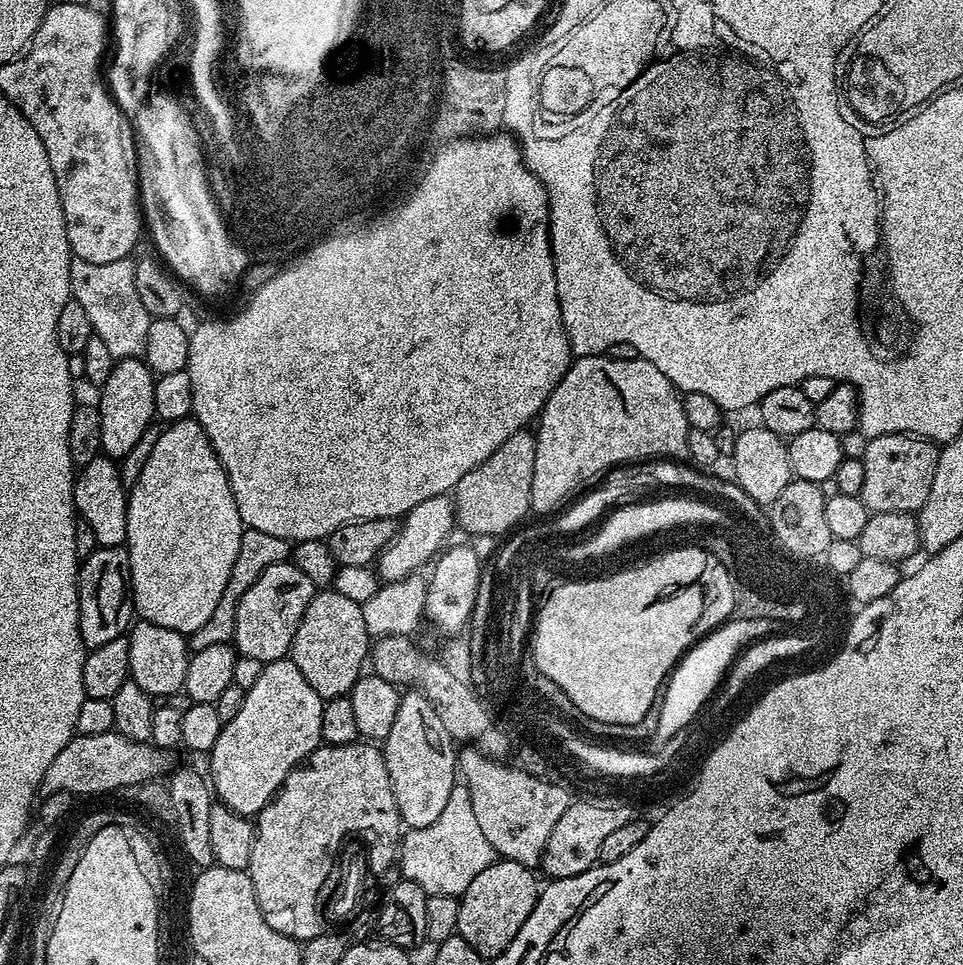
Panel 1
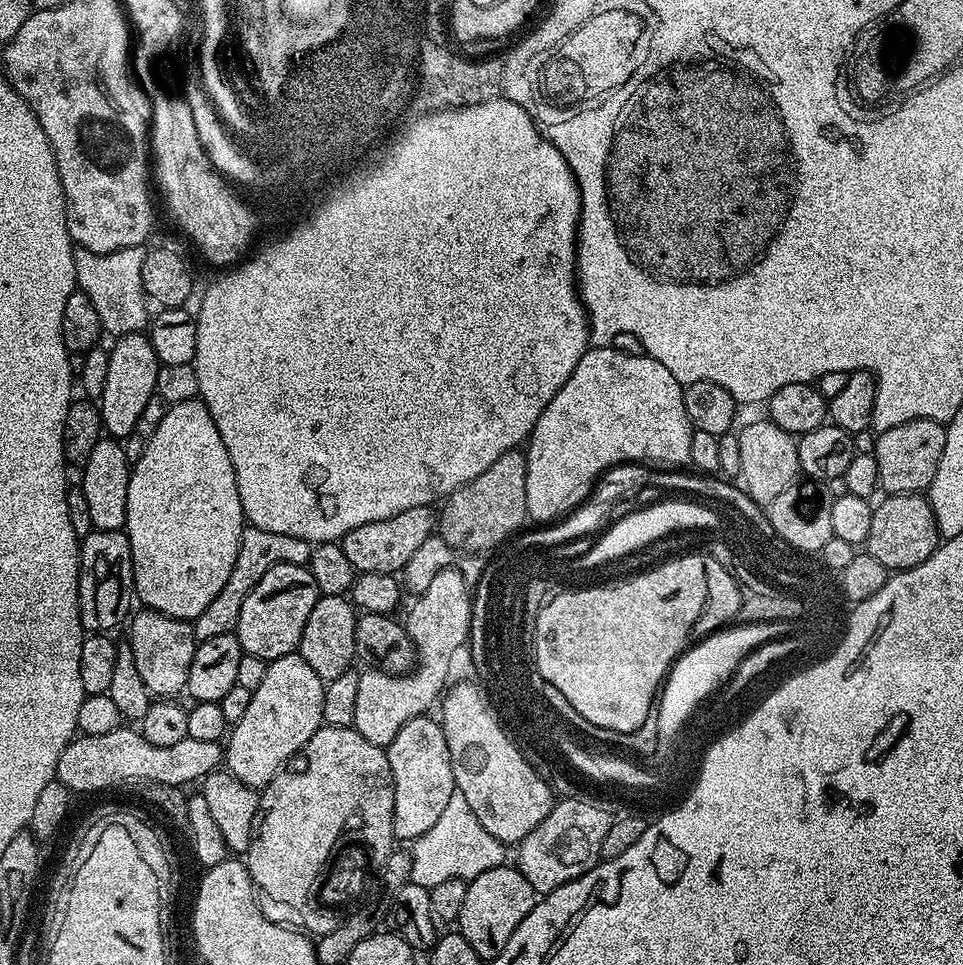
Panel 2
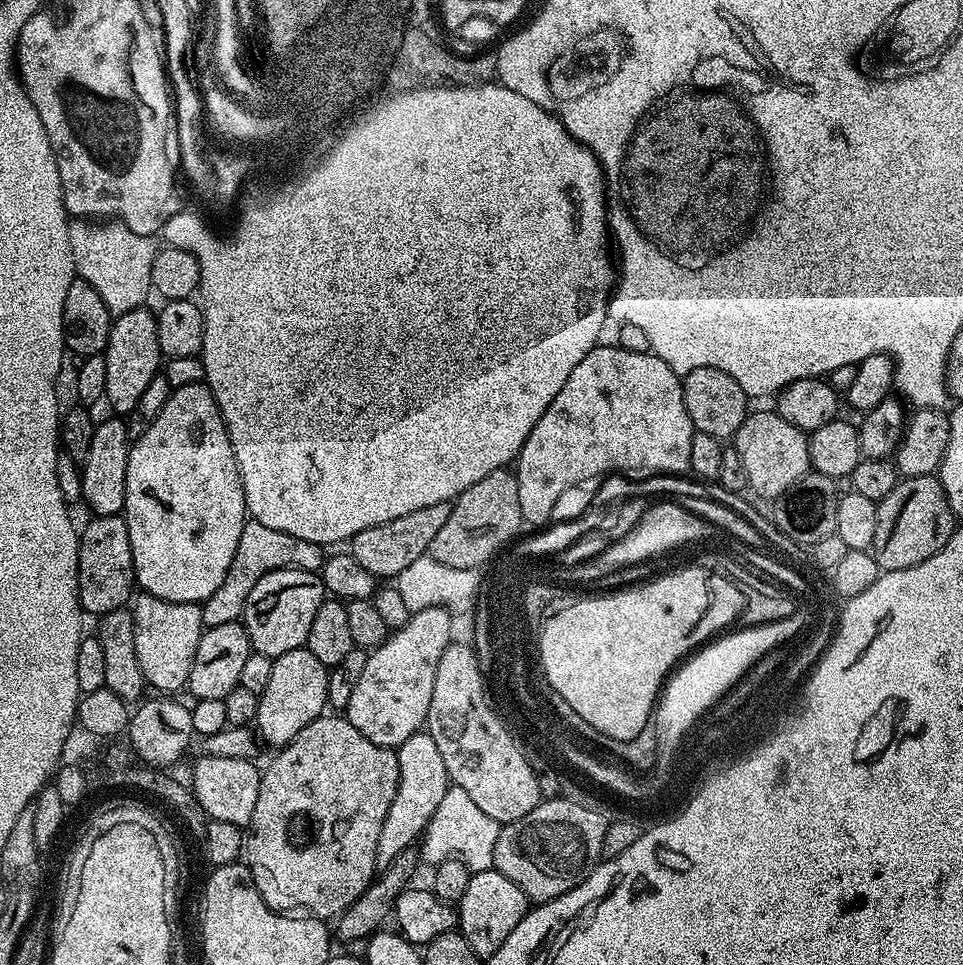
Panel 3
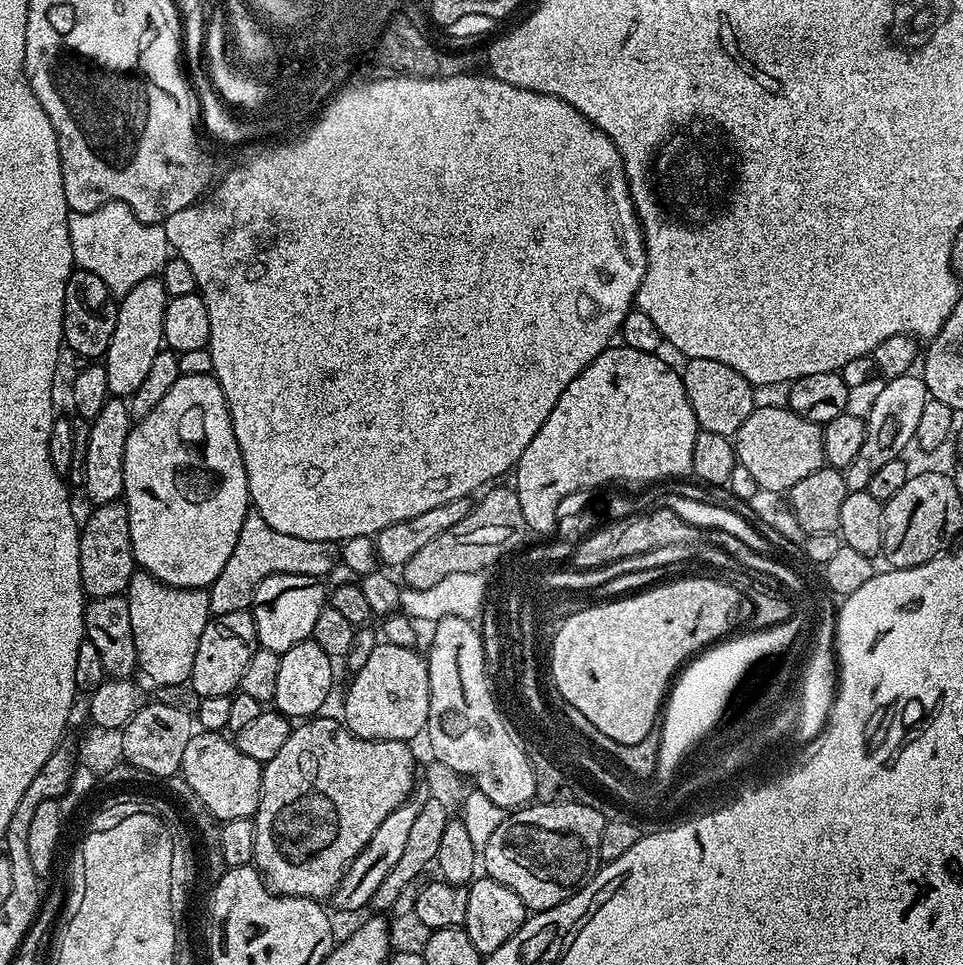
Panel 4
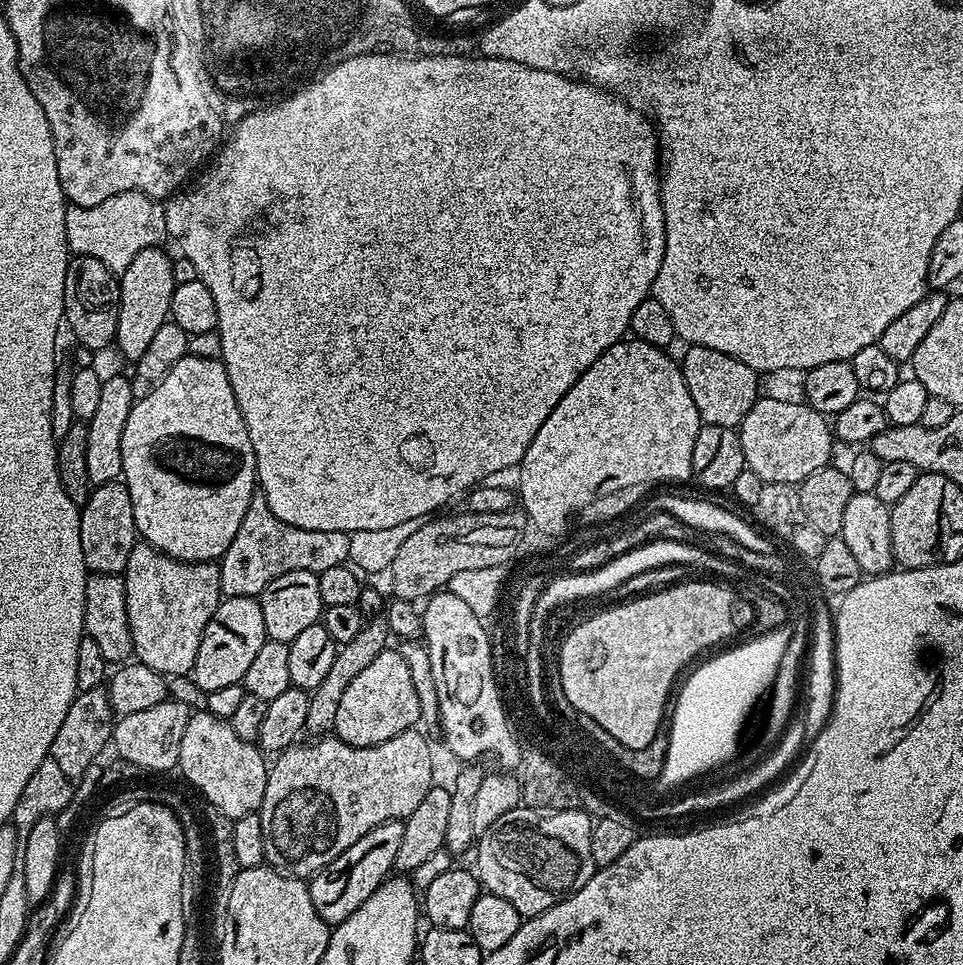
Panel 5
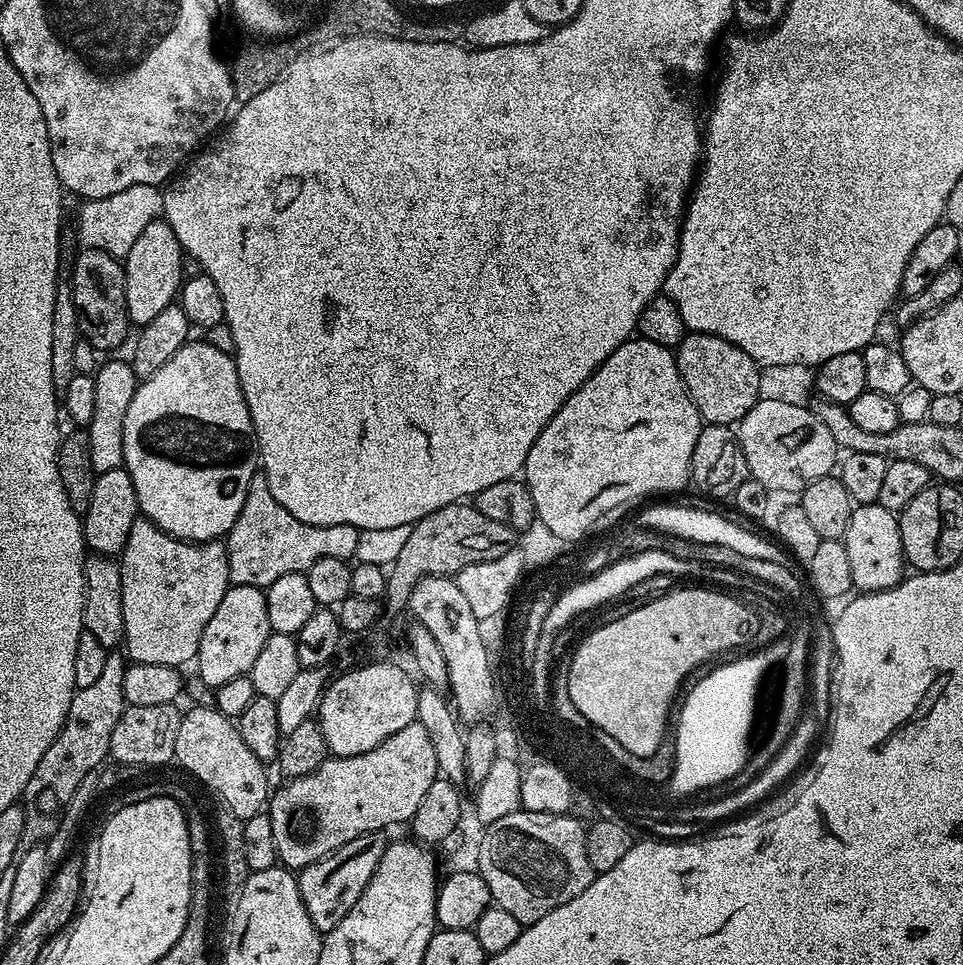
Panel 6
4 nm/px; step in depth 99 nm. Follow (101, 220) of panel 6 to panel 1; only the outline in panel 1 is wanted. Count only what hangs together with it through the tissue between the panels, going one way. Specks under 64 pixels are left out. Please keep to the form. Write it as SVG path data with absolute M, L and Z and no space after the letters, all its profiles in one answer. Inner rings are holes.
M73 259L70 262L70 286L72 299L86 310L95 336L110 350L114 359L130 360L144 355L146 334L154 317L142 306L138 298L138 286L134 286L135 263L131 259L118 262L82 262Z

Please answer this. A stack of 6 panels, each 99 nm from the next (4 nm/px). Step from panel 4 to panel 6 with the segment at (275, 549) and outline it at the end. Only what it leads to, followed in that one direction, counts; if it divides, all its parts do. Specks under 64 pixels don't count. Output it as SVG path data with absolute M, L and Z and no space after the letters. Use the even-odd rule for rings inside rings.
M257 470L254 478L250 478L246 502L242 502L242 510L226 537L229 581L232 584L267 590L286 574L307 573L308 568L318 562L318 558L351 561L358 550L360 531L353 524L314 526L298 522L298 518L294 518L294 514L290 514L286 506L278 506L278 502L274 502L267 476L263 471Z

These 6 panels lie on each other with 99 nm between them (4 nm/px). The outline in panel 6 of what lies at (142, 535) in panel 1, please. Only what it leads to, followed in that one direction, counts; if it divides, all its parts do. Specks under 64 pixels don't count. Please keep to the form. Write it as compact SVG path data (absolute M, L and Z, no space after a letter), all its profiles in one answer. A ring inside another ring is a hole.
M207 339L195 340L183 344L178 350L178 354L174 354L174 358L170 358L170 362L161 366L148 380L137 383L134 398L130 398L130 407L126 409L126 422L122 422L123 467L128 469L130 478L134 482L134 494L138 498L138 512L143 519L159 526L174 540L216 542L227 537L242 510L242 502L246 502L246 490L250 486L250 478L254 478L254 474L258 470L258 449L254 422L250 418L250 410L246 406L246 398L242 394L235 359L227 352L214 350L214 346L210 346Z

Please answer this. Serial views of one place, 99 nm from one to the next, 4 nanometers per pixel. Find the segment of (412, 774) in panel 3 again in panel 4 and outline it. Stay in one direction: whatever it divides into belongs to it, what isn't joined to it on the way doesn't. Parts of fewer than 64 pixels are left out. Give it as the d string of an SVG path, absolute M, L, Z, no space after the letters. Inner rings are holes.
M409 798L398 810L386 814L386 822L382 822L378 826L378 830L374 830L374 838L370 838L370 842L366 842L366 846L354 858L354 862L346 869L343 878L332 892L330 904L333 909L336 907L340 912L356 912L359 908L367 909L371 905L374 890L378 890L382 878L386 878L386 874L390 874L394 862L398 862L402 850L406 847L406 837L410 835L410 826L413 824L420 806L419 799Z

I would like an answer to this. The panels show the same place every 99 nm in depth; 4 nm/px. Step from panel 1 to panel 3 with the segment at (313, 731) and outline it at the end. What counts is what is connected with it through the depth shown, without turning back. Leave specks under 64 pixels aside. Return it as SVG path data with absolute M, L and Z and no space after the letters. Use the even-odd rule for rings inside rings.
M307 646L298 650L290 650L290 654L275 657L270 670L270 682L266 690L259 692L260 701L254 721L255 731L259 739L273 744L279 750L289 744L310 722L314 722L325 711L328 704L327 682L329 669L325 668L314 654L310 654Z

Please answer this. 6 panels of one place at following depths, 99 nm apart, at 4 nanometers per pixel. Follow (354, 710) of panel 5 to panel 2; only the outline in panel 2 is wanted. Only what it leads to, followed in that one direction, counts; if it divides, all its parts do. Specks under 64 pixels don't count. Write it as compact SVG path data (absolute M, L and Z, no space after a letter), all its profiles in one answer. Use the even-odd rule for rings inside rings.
M453 566L439 572L434 582L430 582L430 586L426 586L426 590L413 600L416 601L408 612L406 627L416 647L418 663L411 673L395 676L375 670L360 672L351 727L356 728L366 742L374 742L383 749L394 742L398 730L402 730L410 718L425 715L429 711L428 707L441 699L449 683L448 671L452 668L452 659L469 639L473 593L459 567Z

